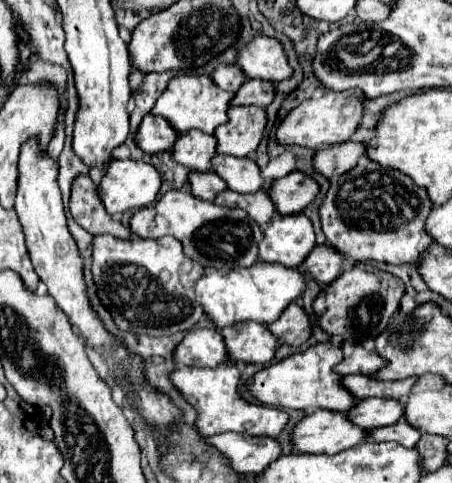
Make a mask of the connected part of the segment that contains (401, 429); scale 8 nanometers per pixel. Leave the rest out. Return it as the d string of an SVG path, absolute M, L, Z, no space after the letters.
M404 420L392 424L392 426L384 426L384 428L374 428L368 430L368 438L372 438L374 442L398 442L404 448L414 448L414 444L420 438L420 432L416 432L416 428L412 428L410 424L404 424Z

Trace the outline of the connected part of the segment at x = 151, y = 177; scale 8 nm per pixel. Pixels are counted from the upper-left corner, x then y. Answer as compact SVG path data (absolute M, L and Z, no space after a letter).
M112 160L98 184L98 196L110 216L120 216L128 208L144 208L152 204L156 200L158 190L160 190L158 170L142 160Z

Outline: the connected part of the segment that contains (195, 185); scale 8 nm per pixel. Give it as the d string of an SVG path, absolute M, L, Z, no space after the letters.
M190 172L188 174L190 192L200 200L214 200L216 192L226 190L224 182L216 176L216 172Z

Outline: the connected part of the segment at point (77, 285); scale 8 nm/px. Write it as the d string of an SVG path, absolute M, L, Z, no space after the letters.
M28 138L20 148L20 162L18 162L18 192L16 192L16 214L20 218L20 224L26 234L26 248L30 252L32 264L40 280L48 286L48 294L56 300L56 306L64 310L70 324L78 328L82 336L86 336L88 344L96 354L104 358L110 370L110 378L116 386L124 388L126 392L134 394L134 404L140 410L144 422L148 422L152 428L158 428L162 432L164 424L174 422L180 412L168 404L166 396L156 396L156 392L148 392L144 388L144 378L140 376L142 364L132 356L130 352L124 352L108 332L104 332L104 326L100 326L100 320L96 320L96 314L92 312L88 298L86 298L86 286L82 276L82 258L78 254L78 248L72 240L72 234L66 226L66 214L62 206L60 188L56 182L58 176L58 162L50 158L46 152L42 152L36 138Z

